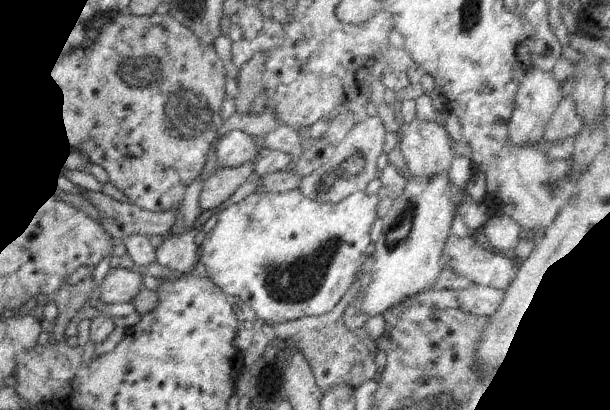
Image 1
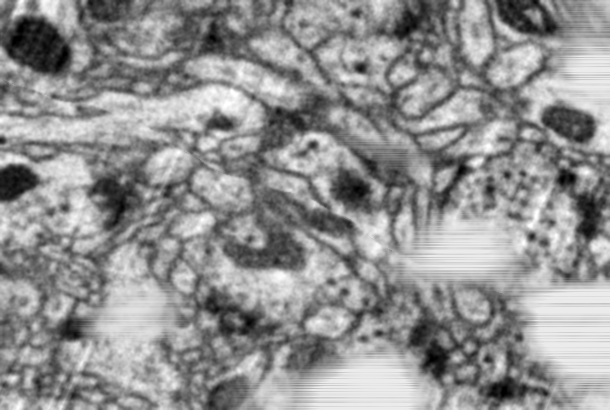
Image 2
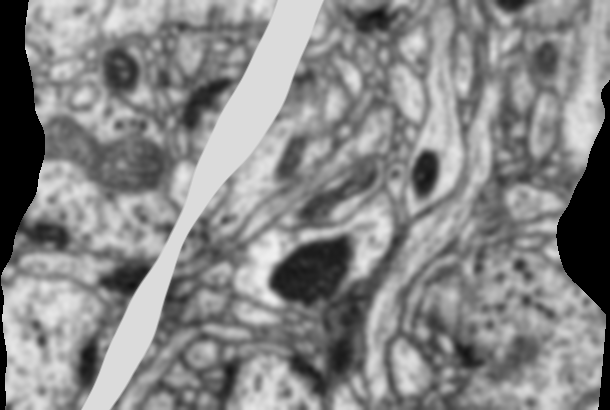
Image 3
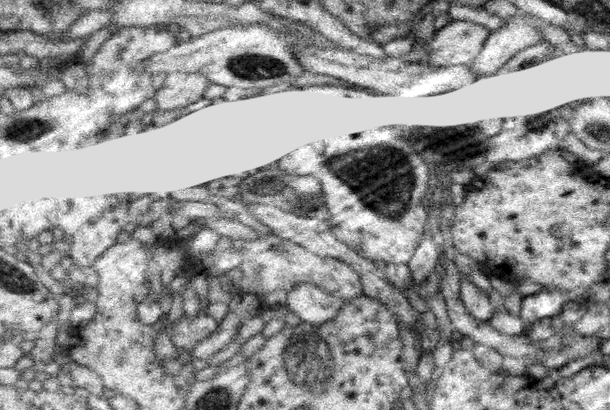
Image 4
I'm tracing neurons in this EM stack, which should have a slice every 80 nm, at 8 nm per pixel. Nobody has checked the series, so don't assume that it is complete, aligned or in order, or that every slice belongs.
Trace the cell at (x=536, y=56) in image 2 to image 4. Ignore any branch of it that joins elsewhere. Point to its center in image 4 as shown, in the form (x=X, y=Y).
(x=519, y=32)

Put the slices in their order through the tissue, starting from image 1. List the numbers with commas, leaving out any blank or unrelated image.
1, 4, 3, 2

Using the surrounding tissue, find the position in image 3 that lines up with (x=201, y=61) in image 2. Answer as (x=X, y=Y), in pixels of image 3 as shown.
(x=482, y=150)

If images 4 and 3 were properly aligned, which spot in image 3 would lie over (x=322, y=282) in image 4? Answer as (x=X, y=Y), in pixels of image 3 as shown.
(x=230, y=201)

